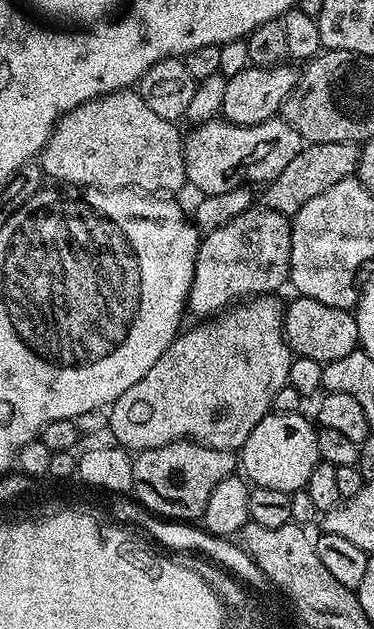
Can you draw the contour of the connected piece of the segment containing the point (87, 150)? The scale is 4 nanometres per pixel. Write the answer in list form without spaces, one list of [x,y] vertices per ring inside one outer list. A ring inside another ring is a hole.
[[[122,91],[120,93],[108,93],[102,97],[91,99],[82,105],[76,105],[69,113],[65,113],[53,127],[53,134],[47,139],[47,143],[39,154],[39,164],[42,174],[46,178],[54,177],[54,182],[65,187],[92,187],[95,189],[135,189],[144,191],[150,195],[173,195],[176,189],[186,188],[185,179],[185,146],[183,144],[183,133],[177,130],[178,126],[172,121],[162,119],[147,107],[147,103],[141,98],[140,92]]]

